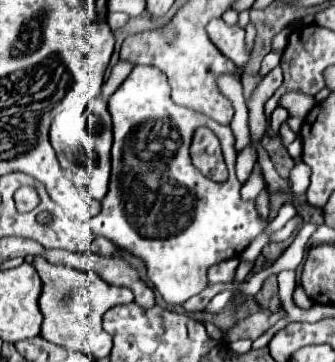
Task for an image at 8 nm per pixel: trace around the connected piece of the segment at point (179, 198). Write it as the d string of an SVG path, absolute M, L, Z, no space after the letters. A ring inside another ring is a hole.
M134 66L130 76L120 84L120 88L108 100L108 110L112 116L112 130L114 130L112 176L110 176L110 190L102 202L102 212L90 222L92 232L114 242L124 254L140 258L146 266L148 282L160 292L160 296L168 304L182 304L188 298L200 294L208 286L206 280L208 266L220 260L240 256L256 240L256 236L260 236L266 230L266 226L270 226L278 210L286 204L286 196L282 192L268 192L270 214L266 220L258 214L254 200L242 200L240 182L234 172L236 148L234 148L232 128L218 124L216 120L208 118L202 112L176 106L170 100L166 74L154 66ZM200 126L210 128L222 142L224 160L230 172L230 178L226 182L214 182L192 166L190 142L192 142L192 134Z

